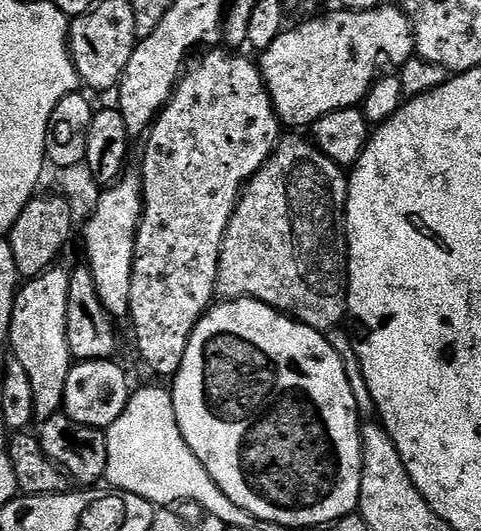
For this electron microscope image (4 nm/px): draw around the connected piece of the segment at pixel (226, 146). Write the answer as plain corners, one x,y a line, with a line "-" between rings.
219,50
208,51
211,53
191,73
188,71
176,84
171,101
159,111
158,118
151,123
151,131
146,133
145,136
147,145
143,148
143,168
141,167
143,217
139,223
139,233
135,239
135,261
131,271
131,289
129,290
129,306
131,307
129,321
131,320
131,328
135,331
135,348
139,351
140,358
157,375
167,376
167,378
174,378
179,373
179,367
185,358
185,350
189,346
189,338
193,334
197,322
207,313
208,308
212,307
213,301
216,299
215,284
219,281
219,259
221,258
223,235
233,218
236,206
239,204
239,197
243,195
243,190
247,187
248,182
259,173
263,163
273,154
273,150
281,139
279,116
275,112
263,76
259,73
258,63
254,59
250,60
247,56
239,56
243,54
236,54
231,50
215,51

